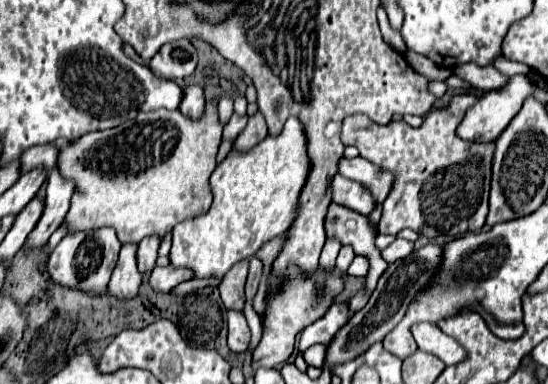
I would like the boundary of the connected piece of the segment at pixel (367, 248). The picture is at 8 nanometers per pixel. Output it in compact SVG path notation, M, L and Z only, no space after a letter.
M330 203L326 219L324 219L324 229L328 237L338 239L340 243L348 243L354 247L354 253L364 255L370 259L372 265L372 277L364 279L364 291L372 291L378 283L380 273L386 269L386 261L380 257L378 249L374 247L376 231L370 227L366 217L358 211L352 211L348 207L342 207L338 203Z

